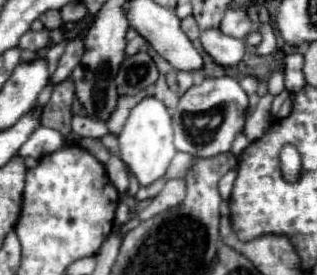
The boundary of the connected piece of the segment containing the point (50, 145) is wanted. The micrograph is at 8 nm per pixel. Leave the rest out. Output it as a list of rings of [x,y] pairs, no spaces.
[[[41,126],[41,128],[37,128],[37,130],[31,134],[31,138],[21,146],[19,156],[25,156],[25,158],[27,158],[27,156],[41,158],[41,156],[45,156],[45,154],[51,154],[51,152],[59,150],[59,148],[63,146],[63,142],[65,142],[65,138],[63,138],[57,130]]]

